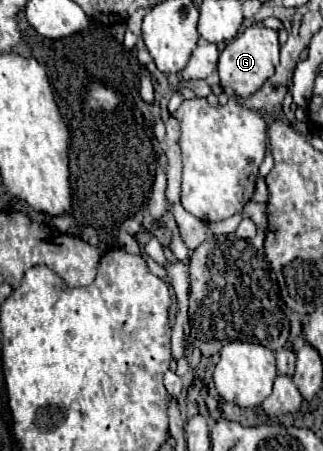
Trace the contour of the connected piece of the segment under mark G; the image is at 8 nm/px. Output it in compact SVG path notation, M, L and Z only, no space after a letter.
M262 24L248 26L240 36L236 36L232 42L228 42L220 54L218 76L220 76L222 88L230 88L236 96L250 96L274 74L274 66L278 62L278 52L280 52L280 44L278 44L276 30L266 28Z

